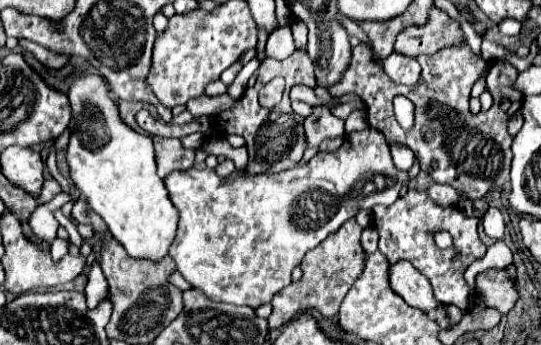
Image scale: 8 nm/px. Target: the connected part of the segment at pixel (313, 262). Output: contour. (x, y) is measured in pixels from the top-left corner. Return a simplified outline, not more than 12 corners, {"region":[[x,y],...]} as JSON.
{"region":[[355,219],[303,259],[273,297],[271,329],[297,311],[333,317],[365,251]]}

